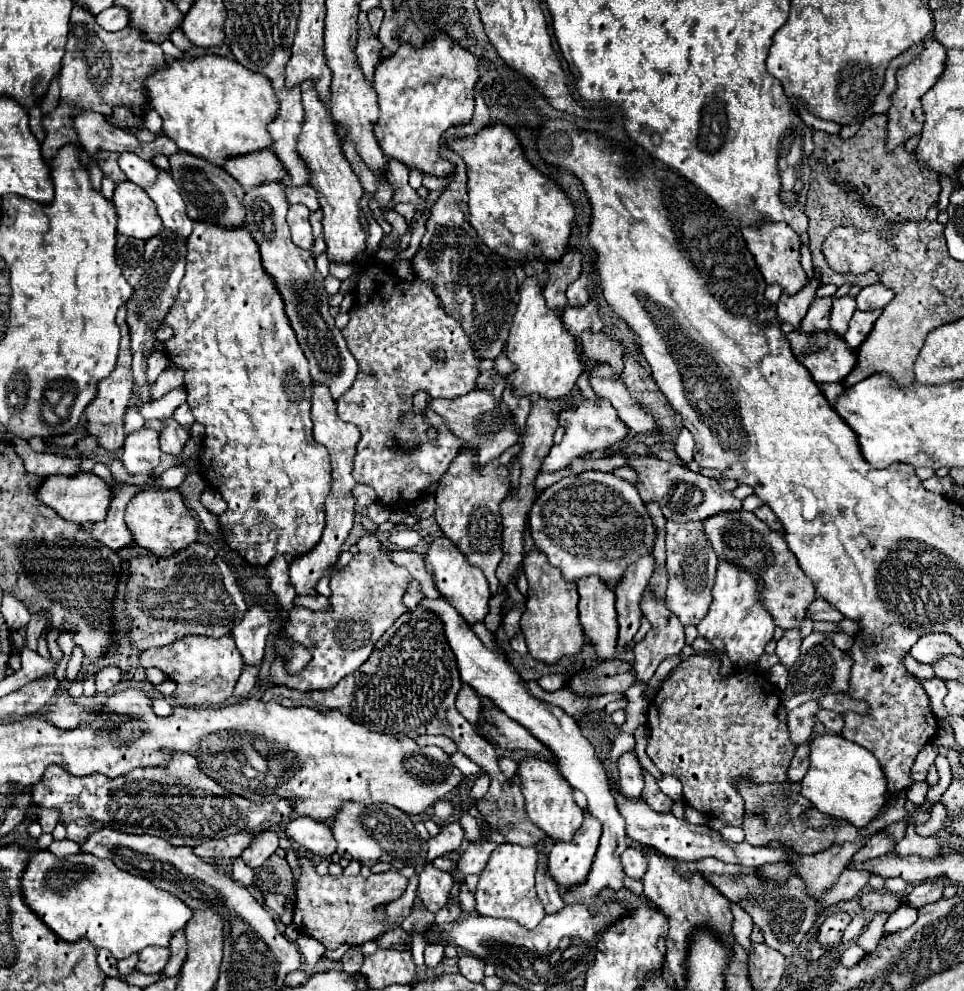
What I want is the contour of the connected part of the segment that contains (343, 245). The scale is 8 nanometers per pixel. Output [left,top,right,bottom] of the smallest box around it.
[298,82,368,264]

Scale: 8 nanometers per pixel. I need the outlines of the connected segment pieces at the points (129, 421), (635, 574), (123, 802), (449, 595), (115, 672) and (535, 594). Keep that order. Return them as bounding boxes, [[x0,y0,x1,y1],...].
[[124,410,144,434],[616,556,654,646],[32,754,292,846],[426,536,490,626],[96,666,122,692],[520,550,586,664]]

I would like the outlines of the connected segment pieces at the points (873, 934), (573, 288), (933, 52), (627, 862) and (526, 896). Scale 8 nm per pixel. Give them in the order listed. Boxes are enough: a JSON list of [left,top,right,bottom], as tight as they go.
[[856,914,888,952],[566,274,588,306],[886,40,946,150],[620,846,646,880],[476,844,544,928]]

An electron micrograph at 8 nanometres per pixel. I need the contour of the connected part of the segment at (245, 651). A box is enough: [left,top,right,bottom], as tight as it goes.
[232,602,272,664]

